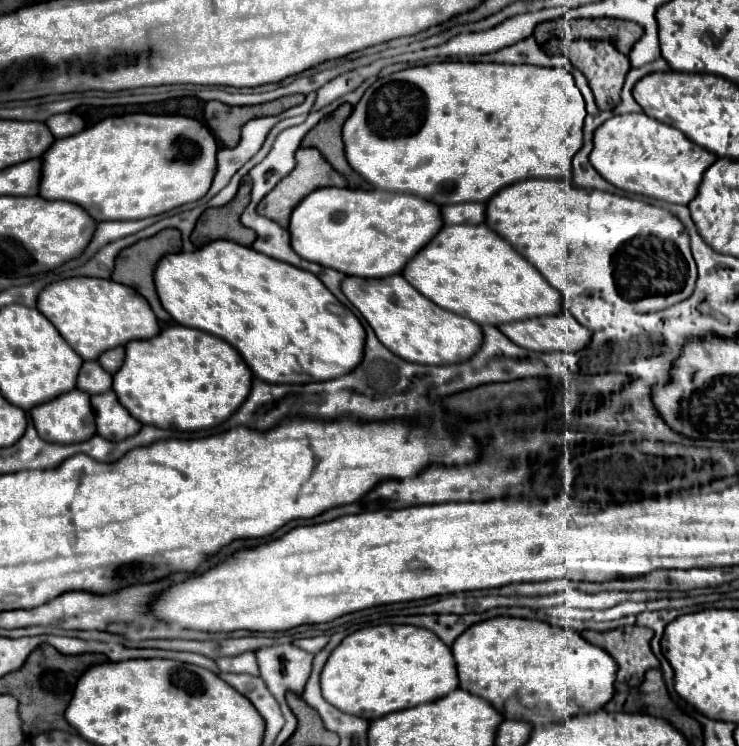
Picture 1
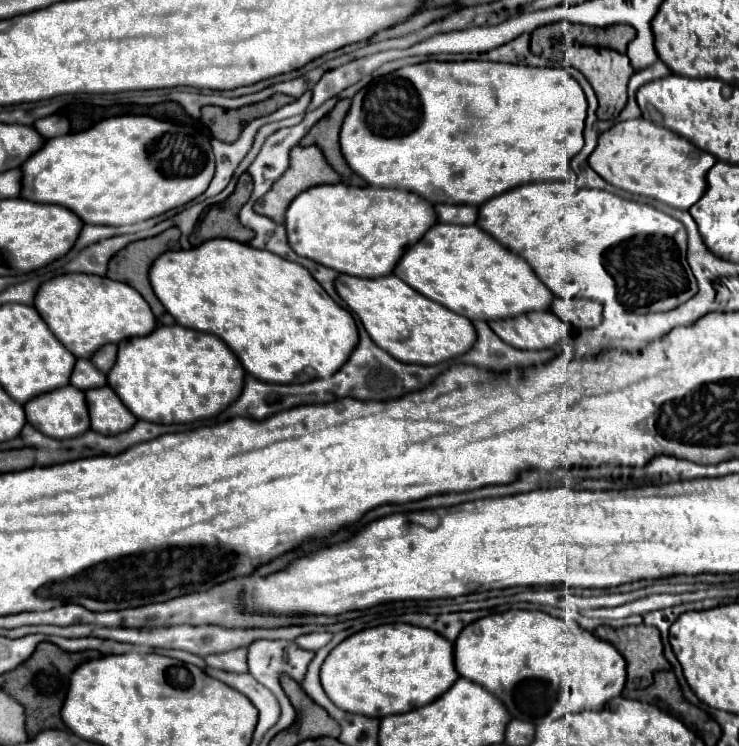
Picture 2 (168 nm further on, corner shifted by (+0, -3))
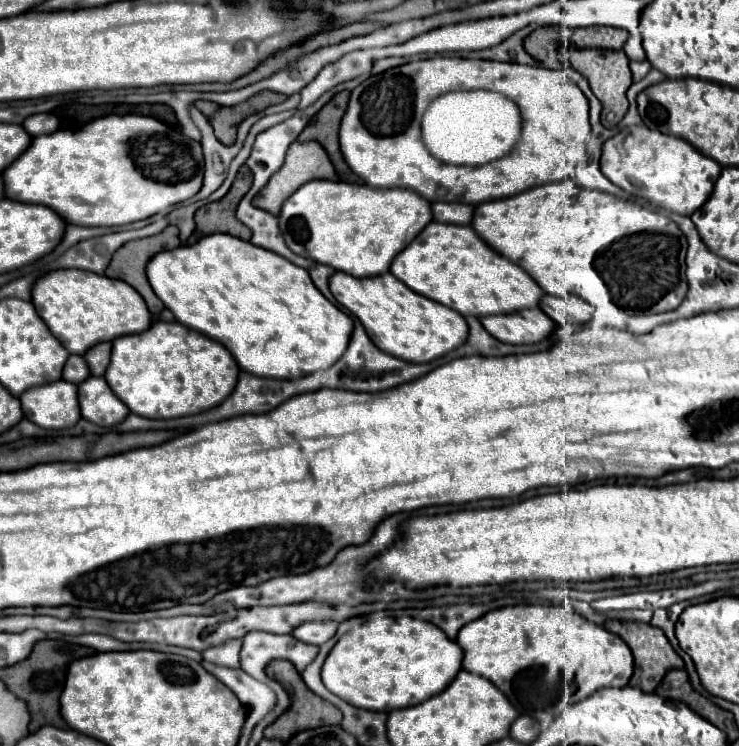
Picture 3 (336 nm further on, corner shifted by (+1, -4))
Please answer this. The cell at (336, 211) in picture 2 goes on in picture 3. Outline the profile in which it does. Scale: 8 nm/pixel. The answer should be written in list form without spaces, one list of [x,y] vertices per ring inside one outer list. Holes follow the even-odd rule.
[[[315,179],[301,185],[283,203],[279,229],[293,253],[353,277],[373,277],[389,271],[393,257],[401,253],[431,219],[431,203],[419,193]]]

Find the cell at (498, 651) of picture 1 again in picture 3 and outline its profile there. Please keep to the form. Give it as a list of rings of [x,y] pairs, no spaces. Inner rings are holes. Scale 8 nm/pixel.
[[[569,603],[511,605],[489,611],[471,621],[471,625],[465,625],[459,631],[457,643],[465,649],[463,669],[489,679],[507,695],[519,713],[531,715],[541,723],[551,723],[565,705],[583,701],[603,687],[625,687],[633,675],[633,655],[629,645],[619,635],[609,633],[603,625],[587,621]]]

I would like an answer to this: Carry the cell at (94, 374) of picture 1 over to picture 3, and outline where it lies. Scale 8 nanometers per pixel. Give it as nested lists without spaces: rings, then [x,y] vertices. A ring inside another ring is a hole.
[[[69,355],[65,367],[63,367],[63,379],[69,383],[79,385],[81,381],[85,381],[91,375],[85,359],[81,355]]]

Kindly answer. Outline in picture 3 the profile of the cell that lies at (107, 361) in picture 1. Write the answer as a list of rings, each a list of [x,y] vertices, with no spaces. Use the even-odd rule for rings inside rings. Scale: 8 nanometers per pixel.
[[[99,343],[99,345],[91,347],[83,357],[91,369],[91,375],[101,377],[109,365],[109,359],[111,359],[111,343]]]

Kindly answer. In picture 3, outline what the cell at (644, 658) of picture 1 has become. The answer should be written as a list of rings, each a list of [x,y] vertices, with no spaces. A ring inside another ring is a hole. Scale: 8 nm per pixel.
[[[605,621],[605,629],[619,635],[633,651],[635,657],[635,673],[629,681],[629,685],[641,689],[641,691],[655,691],[655,687],[661,683],[663,675],[669,669],[681,669],[683,659],[673,651],[671,643],[667,641],[665,633],[659,627],[653,627],[649,623],[621,623],[621,621]]]

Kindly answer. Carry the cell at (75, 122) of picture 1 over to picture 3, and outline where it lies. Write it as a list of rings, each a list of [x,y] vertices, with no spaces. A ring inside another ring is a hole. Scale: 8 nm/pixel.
[[[37,113],[23,121],[23,129],[27,129],[27,133],[31,133],[31,137],[53,133],[59,129],[59,119],[53,113]]]

